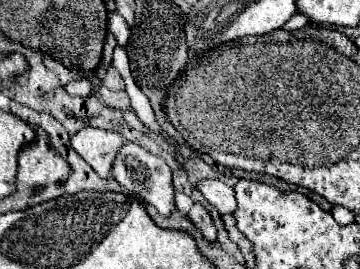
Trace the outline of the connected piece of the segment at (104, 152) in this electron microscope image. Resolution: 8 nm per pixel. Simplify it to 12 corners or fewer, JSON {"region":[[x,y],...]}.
{"region":[[81,128],[73,150],[101,176],[111,178],[125,144],[117,132]]}

